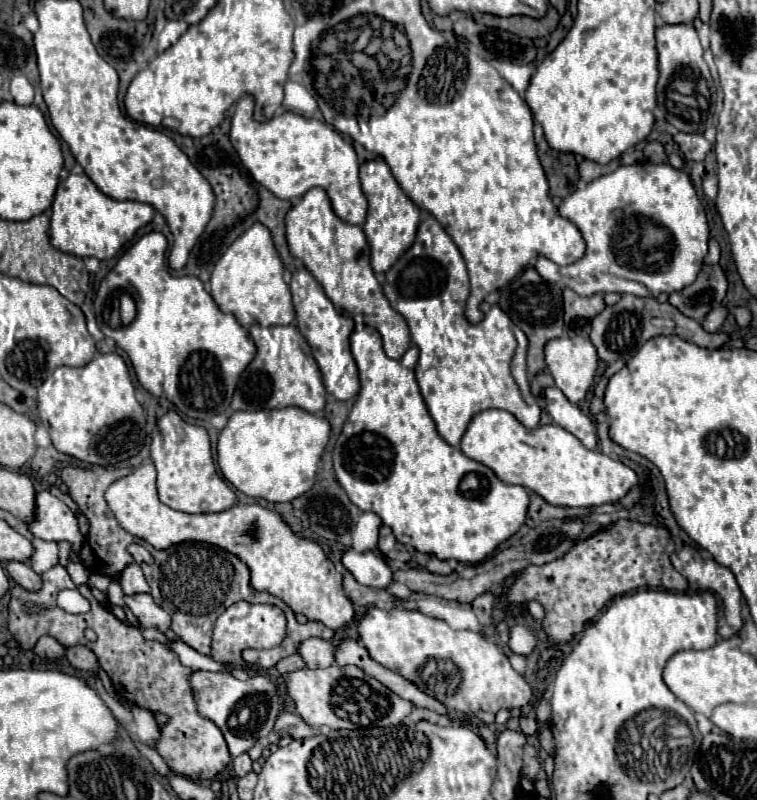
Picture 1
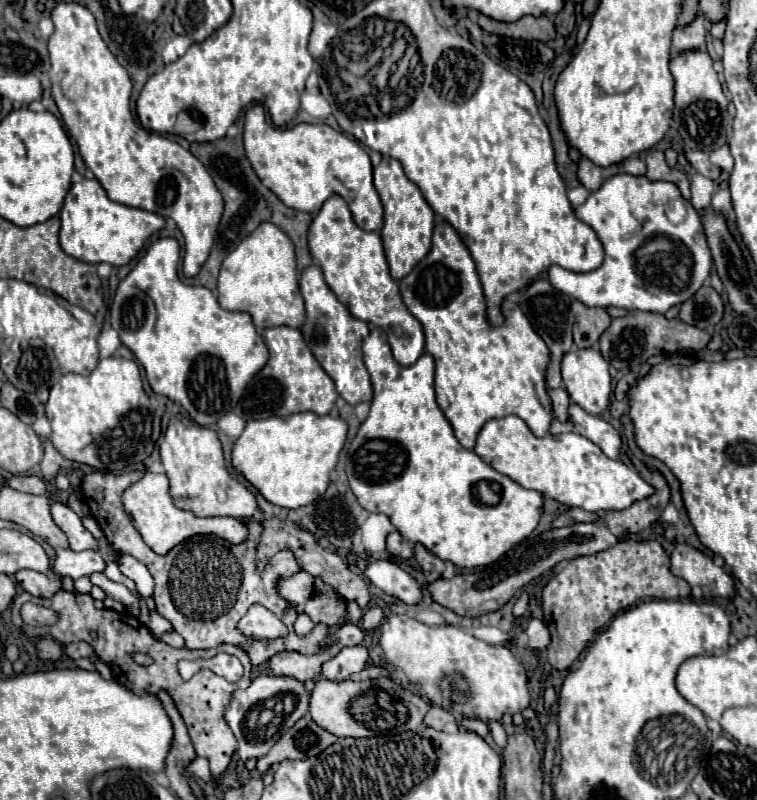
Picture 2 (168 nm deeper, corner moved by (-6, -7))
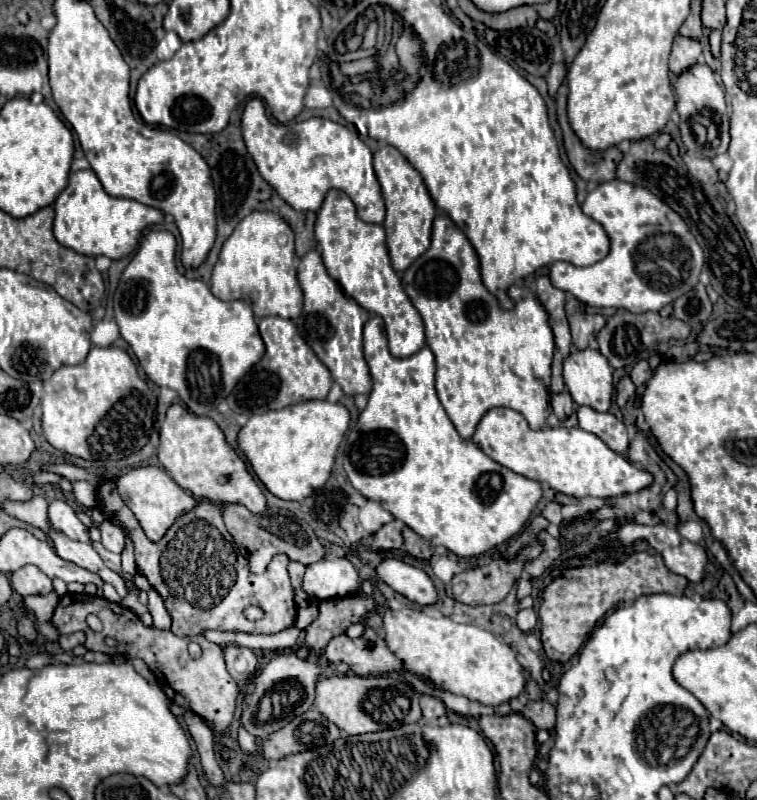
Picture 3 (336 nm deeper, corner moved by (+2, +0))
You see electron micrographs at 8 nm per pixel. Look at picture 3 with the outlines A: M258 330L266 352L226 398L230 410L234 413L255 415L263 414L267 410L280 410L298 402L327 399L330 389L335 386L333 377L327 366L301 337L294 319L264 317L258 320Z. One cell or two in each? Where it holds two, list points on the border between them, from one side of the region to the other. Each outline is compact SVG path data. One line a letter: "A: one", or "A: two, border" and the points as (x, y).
A: one

